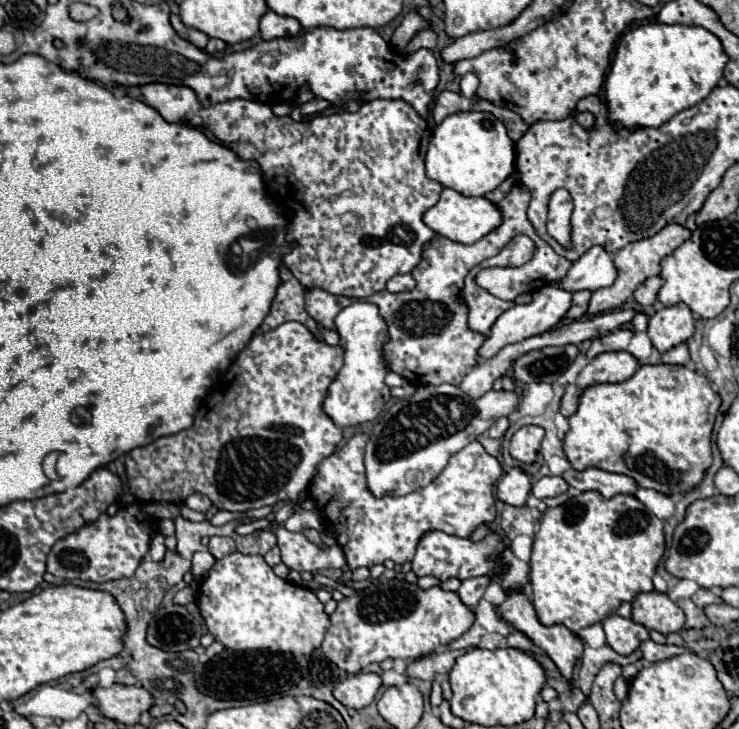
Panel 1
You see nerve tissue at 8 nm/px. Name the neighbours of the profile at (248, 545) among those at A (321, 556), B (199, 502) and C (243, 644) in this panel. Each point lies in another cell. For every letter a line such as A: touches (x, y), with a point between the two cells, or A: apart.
A: touches (275, 536)
B: apart
C: touches (248, 554)

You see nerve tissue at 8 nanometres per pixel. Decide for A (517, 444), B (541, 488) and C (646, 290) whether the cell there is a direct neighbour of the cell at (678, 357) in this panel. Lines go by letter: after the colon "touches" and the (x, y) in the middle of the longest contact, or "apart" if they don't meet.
A: apart
B: apart
C: apart

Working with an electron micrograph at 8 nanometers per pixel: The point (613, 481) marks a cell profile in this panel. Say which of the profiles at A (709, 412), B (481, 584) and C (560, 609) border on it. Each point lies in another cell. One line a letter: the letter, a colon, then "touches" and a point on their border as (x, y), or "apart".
A: touches (609, 471)
B: apart
C: touches (604, 496)

